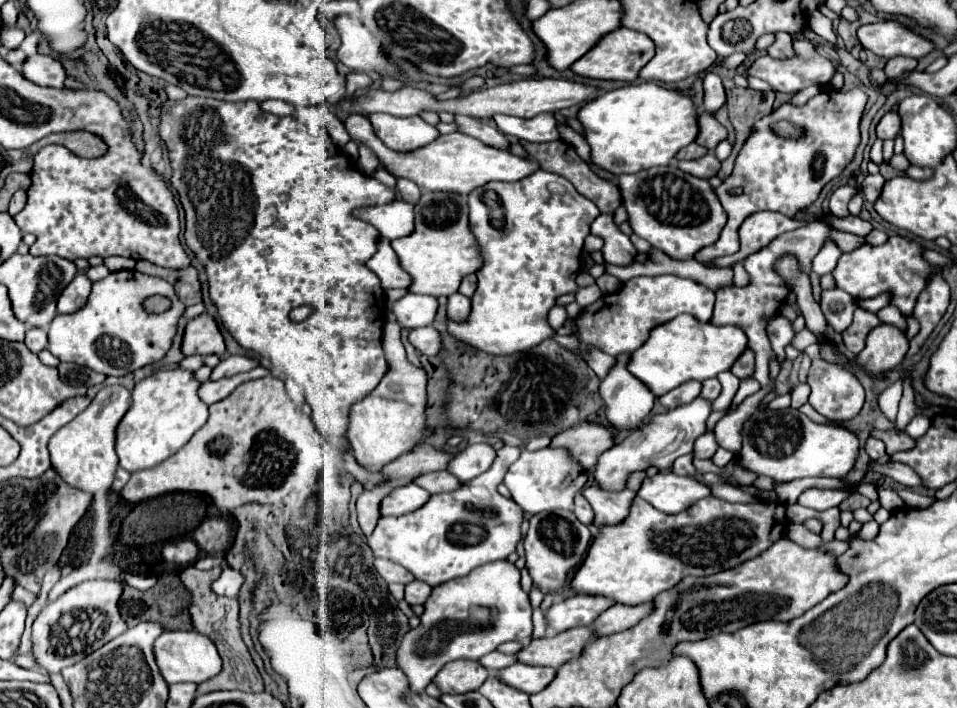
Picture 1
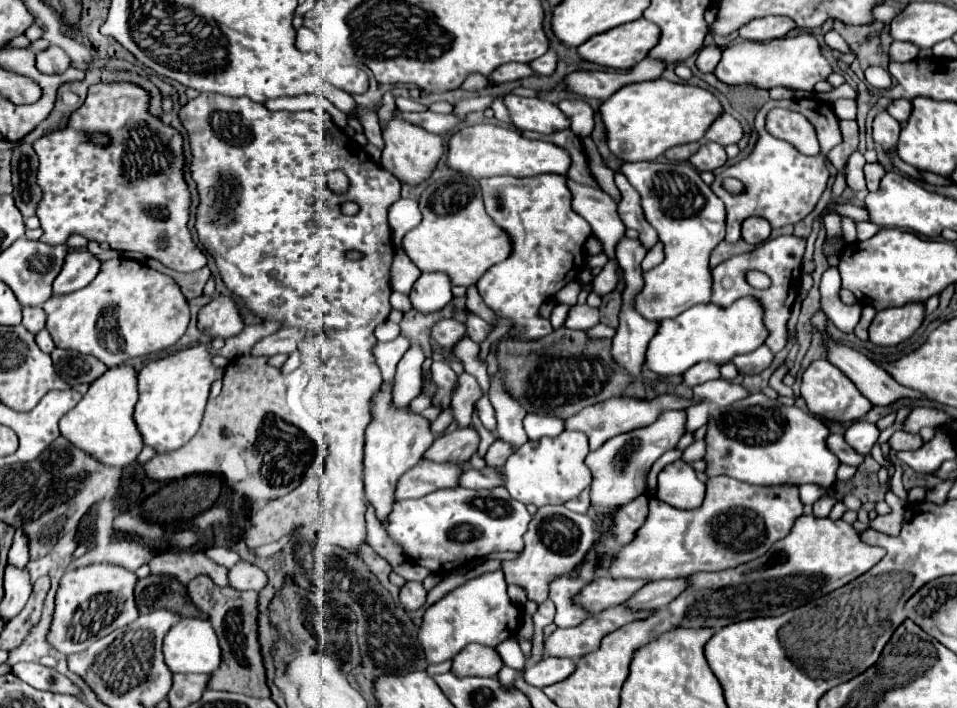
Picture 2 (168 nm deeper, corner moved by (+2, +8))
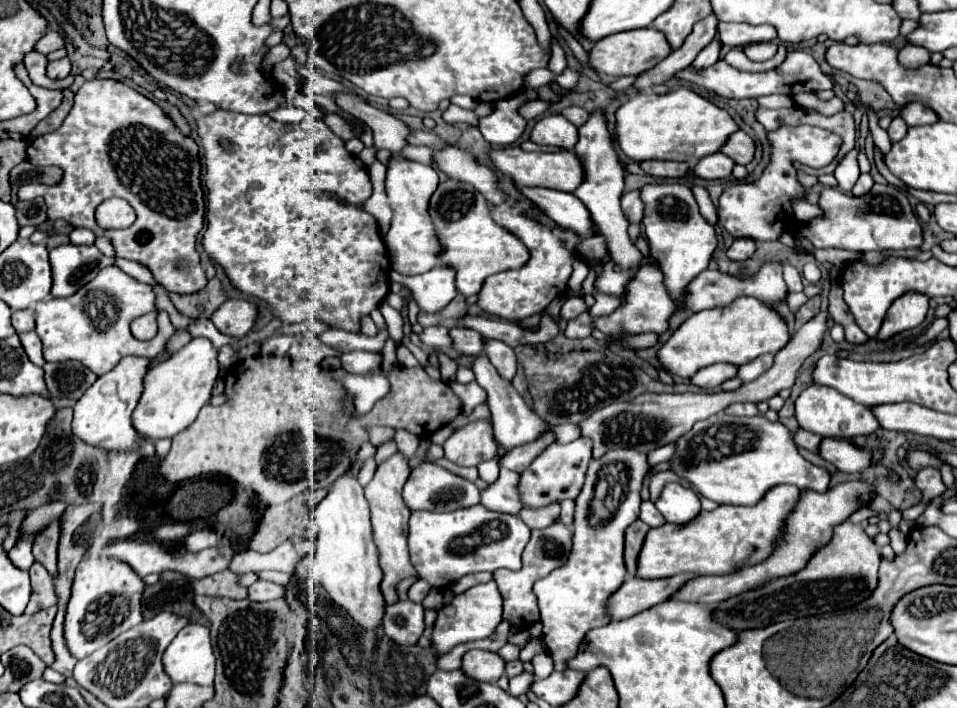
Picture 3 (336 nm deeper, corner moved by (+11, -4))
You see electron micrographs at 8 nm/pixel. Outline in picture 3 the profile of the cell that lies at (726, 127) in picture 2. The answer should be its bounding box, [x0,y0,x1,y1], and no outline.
[725,131,755,165]

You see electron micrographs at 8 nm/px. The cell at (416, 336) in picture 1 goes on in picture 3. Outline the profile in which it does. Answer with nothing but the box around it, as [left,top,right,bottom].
[451,327,483,355]

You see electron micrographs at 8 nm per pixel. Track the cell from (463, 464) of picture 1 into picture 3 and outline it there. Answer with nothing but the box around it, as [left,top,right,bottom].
[501,433,555,473]

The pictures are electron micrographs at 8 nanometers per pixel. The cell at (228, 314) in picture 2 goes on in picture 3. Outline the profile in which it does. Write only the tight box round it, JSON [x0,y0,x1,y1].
[211,299,259,337]

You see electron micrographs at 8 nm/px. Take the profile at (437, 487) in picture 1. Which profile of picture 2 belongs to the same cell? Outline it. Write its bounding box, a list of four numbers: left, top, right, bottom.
[458,467,502,489]

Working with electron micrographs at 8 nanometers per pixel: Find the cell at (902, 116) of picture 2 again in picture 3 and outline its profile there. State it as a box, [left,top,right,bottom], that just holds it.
[901,103,939,125]

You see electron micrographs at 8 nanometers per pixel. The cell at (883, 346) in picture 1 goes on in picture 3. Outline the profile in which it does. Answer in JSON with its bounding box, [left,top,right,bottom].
[877,291,929,339]

